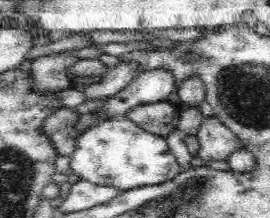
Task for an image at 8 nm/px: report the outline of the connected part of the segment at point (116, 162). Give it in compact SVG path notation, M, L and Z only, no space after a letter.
M108 119L81 133L70 156L70 168L81 180L122 191L166 182L182 170L165 138L146 132L128 119Z

